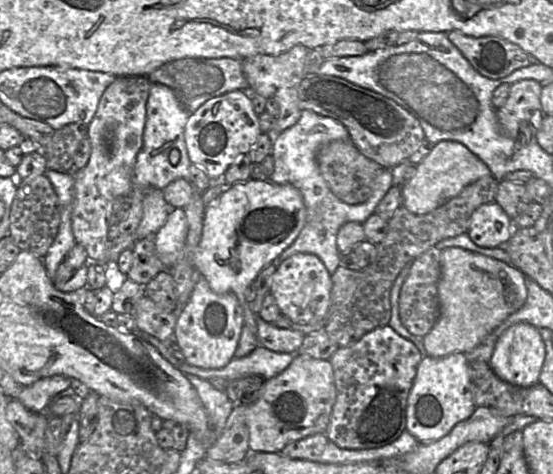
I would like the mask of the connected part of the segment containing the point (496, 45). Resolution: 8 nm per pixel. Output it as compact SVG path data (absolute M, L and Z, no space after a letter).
M454 30L447 32L472 67L489 79L500 79L536 62L518 45L498 36L471 37Z

